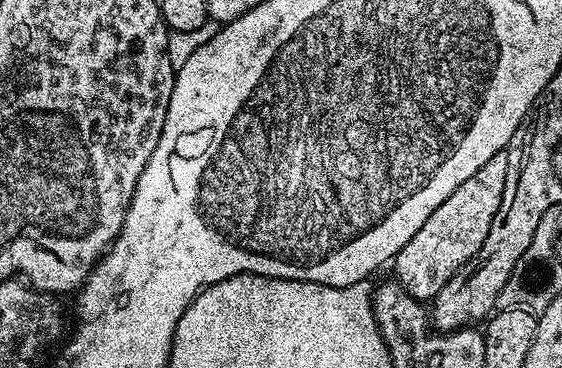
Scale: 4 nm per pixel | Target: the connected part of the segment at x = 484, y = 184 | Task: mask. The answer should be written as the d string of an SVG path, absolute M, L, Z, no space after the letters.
M498 151L432 212L428 221L416 229L416 237L394 256L393 278L413 299L434 300L440 289L478 252L480 245L484 245L484 237L492 229L492 217L500 209L504 181L508 181L508 157L505 151Z

